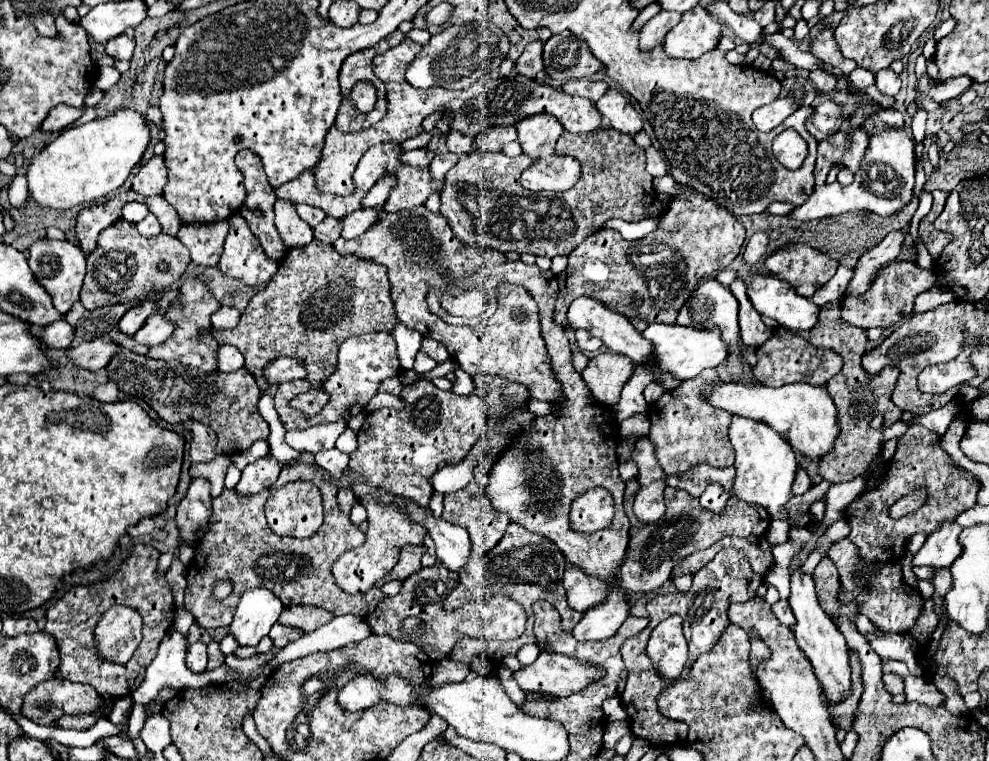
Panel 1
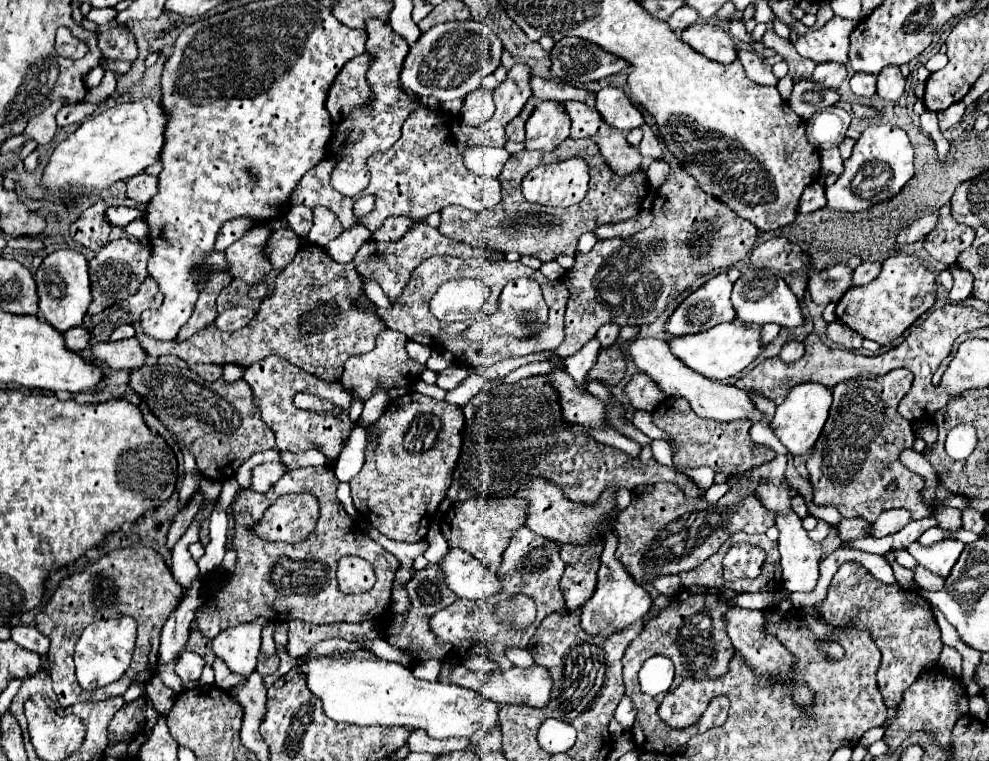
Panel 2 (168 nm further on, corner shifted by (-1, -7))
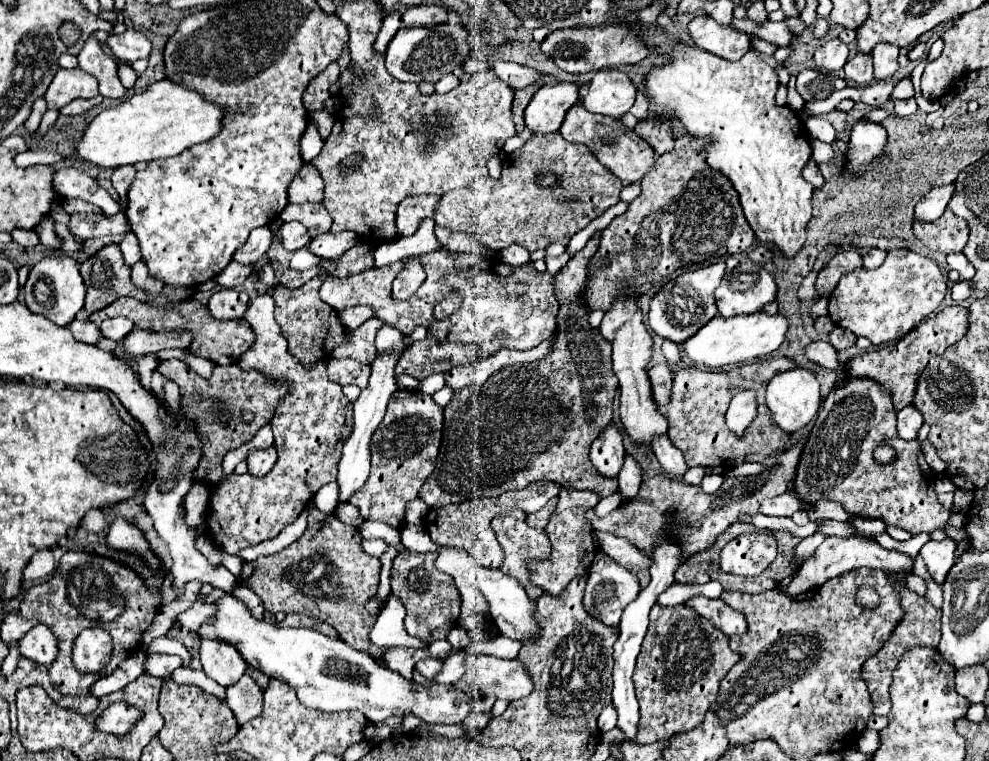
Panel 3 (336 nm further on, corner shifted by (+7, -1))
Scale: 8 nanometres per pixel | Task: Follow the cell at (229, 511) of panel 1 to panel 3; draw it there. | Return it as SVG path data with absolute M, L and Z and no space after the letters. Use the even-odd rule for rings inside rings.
M313 500L307 504L307 508L309 524L305 534L271 556L259 556L253 562L243 562L237 584L255 592L259 590L257 596L263 600L267 612L297 612L323 620L337 628L339 636L347 644L381 660L385 650L369 646L369 630L375 618L365 610L365 602L377 594L381 562L363 550L363 538L357 528L343 524L335 514L321 512L313 506Z

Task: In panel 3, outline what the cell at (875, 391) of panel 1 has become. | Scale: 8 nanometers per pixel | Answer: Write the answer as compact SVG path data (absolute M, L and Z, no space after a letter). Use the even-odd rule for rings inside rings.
M837 380L801 452L795 488L805 502L827 498L839 502L849 514L879 518L887 526L897 526L911 534L947 528L947 536L957 542L957 554L961 554L961 550L969 546L969 538L963 528L947 526L951 514L939 504L935 490L931 490L931 486L935 486L933 470L925 462L919 442L899 438L895 414L891 392L877 380ZM879 446L895 450L895 460L891 464L881 464L873 458L873 450Z

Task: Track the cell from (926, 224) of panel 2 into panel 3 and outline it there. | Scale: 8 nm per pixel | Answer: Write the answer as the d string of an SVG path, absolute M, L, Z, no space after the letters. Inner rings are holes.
M953 184L933 188L929 194L923 196L923 200L917 202L917 206L913 210L913 220L933 222L935 218L939 218L943 214L943 210L947 208L951 194L953 194Z

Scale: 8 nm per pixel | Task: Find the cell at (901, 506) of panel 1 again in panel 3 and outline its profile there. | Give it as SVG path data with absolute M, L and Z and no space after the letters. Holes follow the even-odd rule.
M827 536L825 542L817 548L817 552L801 566L799 574L791 580L791 584L787 588L783 588L781 592L785 594L803 594L809 590L815 590L817 586L823 586L823 582L827 582L829 578L841 576L845 572L851 572L855 568L873 568L873 570L893 570L893 572L911 572L913 570L913 558L909 558L903 552L897 550L887 550L883 546L877 544L877 540L873 538L859 538L859 536L851 536L851 538L837 538L837 536Z

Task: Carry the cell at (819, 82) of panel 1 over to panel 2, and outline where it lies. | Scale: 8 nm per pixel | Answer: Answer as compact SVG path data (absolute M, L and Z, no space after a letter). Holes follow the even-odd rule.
M817 64L813 72L813 80L825 88L839 88L839 84L847 78L845 64Z

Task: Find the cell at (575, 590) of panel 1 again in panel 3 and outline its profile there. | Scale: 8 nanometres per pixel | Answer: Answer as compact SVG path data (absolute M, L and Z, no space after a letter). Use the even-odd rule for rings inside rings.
M561 490L559 492L559 504L545 528L553 544L553 552L545 562L533 562L533 566L529 566L529 570L533 570L533 582L537 582L537 586L541 586L545 592L557 596L567 588L571 580L589 574L597 548L593 544L593 526L585 514L597 502L599 502L597 494L589 490Z

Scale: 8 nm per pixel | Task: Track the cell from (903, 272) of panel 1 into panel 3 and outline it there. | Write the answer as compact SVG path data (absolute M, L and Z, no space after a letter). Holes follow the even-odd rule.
M889 250L885 262L875 270L855 270L845 274L829 296L829 316L835 326L865 336L873 346L881 346L907 334L915 324L933 314L947 292L947 278L939 266L911 250Z

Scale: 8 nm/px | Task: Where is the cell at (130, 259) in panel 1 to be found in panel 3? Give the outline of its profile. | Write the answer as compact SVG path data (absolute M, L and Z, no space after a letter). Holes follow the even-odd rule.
M107 244L103 246L99 252L95 252L89 260L85 260L81 264L81 276L85 280L85 286L87 286L87 298L85 298L85 310L89 314L109 306L111 302L115 302L117 298L121 296L133 296L137 300L147 302L147 304L155 306L155 304L165 304L169 300L181 301L185 300L189 296L189 290L173 290L173 288L163 287L163 290L157 294L157 296L147 296L143 294L141 290L137 290L133 284L131 284L131 278L129 278L129 270L131 266L125 264L123 256L121 256L121 250L119 250L119 244Z

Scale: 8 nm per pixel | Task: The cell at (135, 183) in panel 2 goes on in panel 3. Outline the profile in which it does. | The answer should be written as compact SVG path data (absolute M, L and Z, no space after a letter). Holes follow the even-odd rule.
M121 166L121 168L117 168L117 170L113 172L111 182L113 182L113 188L117 190L119 196L127 196L127 192L129 192L129 188L131 188L131 184L133 184L135 174L137 174L135 166Z

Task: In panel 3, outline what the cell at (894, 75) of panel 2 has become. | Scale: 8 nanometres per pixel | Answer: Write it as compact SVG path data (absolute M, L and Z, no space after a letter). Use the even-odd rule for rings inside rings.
M881 44L881 46L873 48L875 82L881 82L881 80L889 80L889 78L893 78L893 74L899 70L897 56L899 56L899 48L897 48L897 46Z

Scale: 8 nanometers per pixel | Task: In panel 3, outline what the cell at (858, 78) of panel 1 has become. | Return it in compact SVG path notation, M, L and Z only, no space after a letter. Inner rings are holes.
M855 54L845 66L843 66L845 78L853 86L867 86L873 82L873 60L869 54Z

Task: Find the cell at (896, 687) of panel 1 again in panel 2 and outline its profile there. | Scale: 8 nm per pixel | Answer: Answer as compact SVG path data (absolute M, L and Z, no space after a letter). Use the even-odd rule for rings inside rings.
M845 562L835 572L825 602L817 612L831 626L847 624L849 620L859 630L869 630L883 654L877 670L877 684L889 708L897 708L903 692L915 682L925 666L937 664L943 642L929 602L913 590L903 590L897 584L883 584L857 562Z

